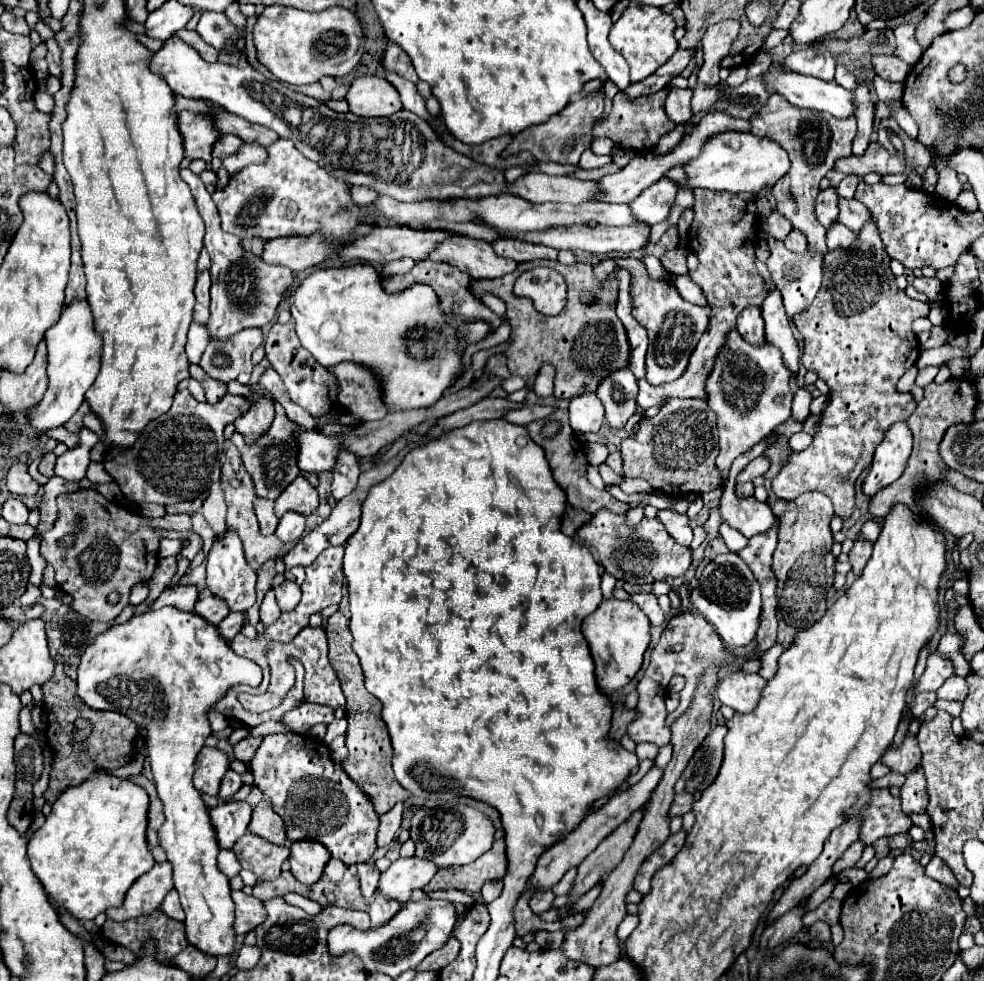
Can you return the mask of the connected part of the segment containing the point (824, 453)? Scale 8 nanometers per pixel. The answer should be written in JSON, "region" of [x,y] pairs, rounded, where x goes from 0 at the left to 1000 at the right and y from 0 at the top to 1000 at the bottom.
{"region":[[[886,223],[870,240],[864,252],[843,256],[837,262],[837,284],[827,309],[807,325],[807,331],[817,341],[815,370],[821,378],[829,378],[833,386],[843,394],[843,411],[835,421],[833,439],[821,458],[801,466],[801,474],[787,486],[785,501],[795,509],[807,509],[817,501],[833,501],[841,505],[848,513],[848,523],[862,529],[868,517],[868,492],[874,482],[884,476],[890,454],[896,450],[898,439],[931,417],[931,409],[925,401],[913,401],[911,388],[925,376],[933,362],[935,352],[927,337],[927,327],[933,323],[943,323],[945,309],[931,307],[923,303],[909,291],[909,280],[904,276],[904,260],[900,260],[900,250],[892,240],[892,231]]]}

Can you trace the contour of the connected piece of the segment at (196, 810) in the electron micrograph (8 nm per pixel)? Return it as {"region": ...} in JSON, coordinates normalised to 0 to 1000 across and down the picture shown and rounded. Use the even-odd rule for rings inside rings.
{"region":[[[165,619],[159,623],[136,627],[128,635],[116,637],[100,647],[96,655],[89,657],[89,662],[85,664],[77,692],[79,708],[89,721],[124,727],[132,731],[144,747],[148,747],[150,774],[169,831],[169,837],[163,843],[163,861],[177,884],[177,904],[183,910],[183,920],[189,929],[189,955],[191,961],[220,976],[232,973],[238,967],[238,918],[234,914],[234,898],[222,886],[222,855],[217,851],[217,841],[213,839],[211,823],[205,817],[205,808],[195,798],[195,790],[199,770],[207,761],[209,753],[215,749],[211,727],[215,725],[217,717],[222,717],[222,713],[226,713],[238,698],[248,696],[254,700],[262,700],[264,694],[266,682],[258,674],[240,668],[234,655],[230,655],[230,651],[222,647],[220,637],[209,635],[209,631],[205,631],[203,627],[181,623],[179,619]],[[132,692],[138,694],[140,700],[132,700]]]}

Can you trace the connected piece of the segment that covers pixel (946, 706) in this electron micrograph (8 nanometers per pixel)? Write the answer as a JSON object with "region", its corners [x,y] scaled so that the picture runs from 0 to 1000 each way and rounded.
{"region":[[[952,713],[949,721],[953,724],[961,725],[967,731],[973,731],[976,730],[978,725],[978,716]]]}

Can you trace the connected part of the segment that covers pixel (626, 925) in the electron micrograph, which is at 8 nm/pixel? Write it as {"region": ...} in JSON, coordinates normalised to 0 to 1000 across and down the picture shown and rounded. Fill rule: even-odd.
{"region":[[[647,932],[637,933],[627,947],[630,961],[633,963],[642,949],[648,944],[649,936]]]}

